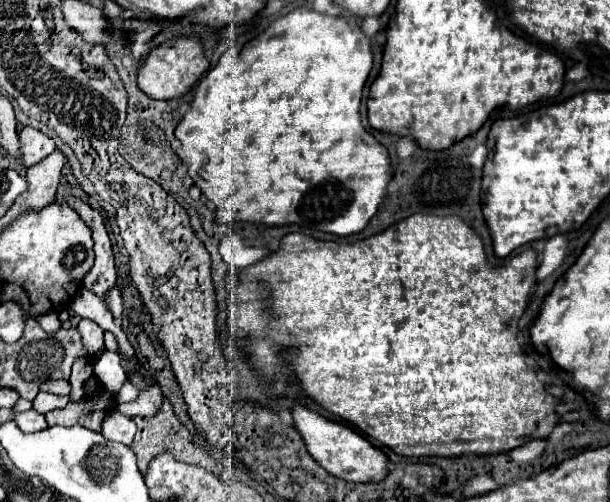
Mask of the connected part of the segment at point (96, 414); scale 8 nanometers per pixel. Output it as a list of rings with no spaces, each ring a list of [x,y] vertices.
[[[97,386],[97,390],[86,396],[81,402],[69,402],[61,410],[51,410],[47,414],[47,424],[49,426],[81,424],[85,428],[91,428],[93,432],[101,432],[101,424],[103,424],[105,416],[109,416],[116,408],[117,403],[114,403],[109,390],[104,386]]]

